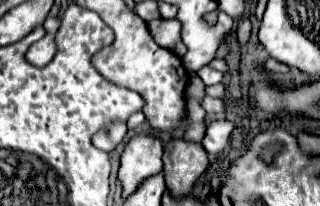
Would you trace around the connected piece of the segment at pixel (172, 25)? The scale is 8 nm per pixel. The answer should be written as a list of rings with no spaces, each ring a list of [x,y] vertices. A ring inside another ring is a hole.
[[[160,18],[154,22],[148,22],[148,28],[158,46],[172,50],[180,58],[187,52],[181,39],[181,24],[178,19]]]

